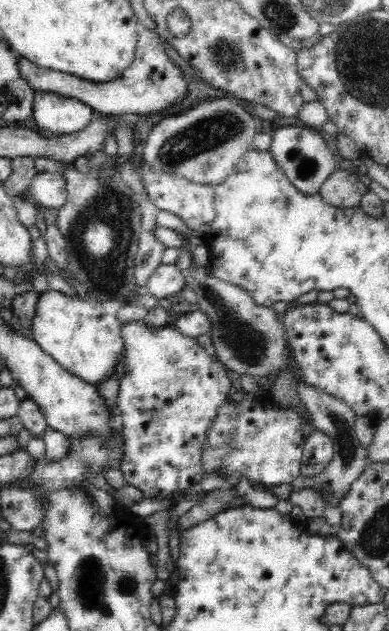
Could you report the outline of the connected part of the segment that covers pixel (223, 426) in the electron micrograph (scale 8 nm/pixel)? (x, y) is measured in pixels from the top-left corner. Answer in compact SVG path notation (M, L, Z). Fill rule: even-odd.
M269 392L261 397L248 394L236 406L229 399L220 407L205 441L202 455L205 475L221 470L233 487L238 485L242 475L249 482L266 486L289 484L300 475L306 441L301 434L301 423L303 417L310 422L309 414L303 405L298 410L279 411L275 401L272 408L265 410L265 397L270 397Z

